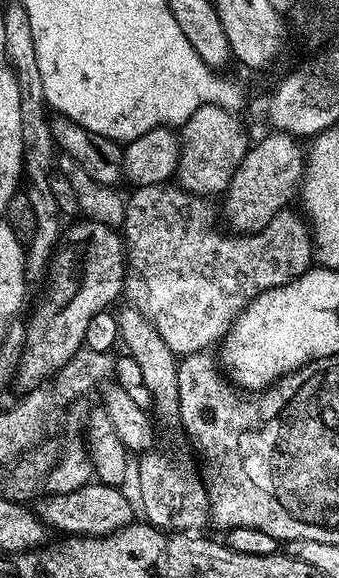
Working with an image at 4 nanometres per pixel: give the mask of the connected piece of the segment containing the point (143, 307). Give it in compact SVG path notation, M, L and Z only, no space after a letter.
M152 184L151 186L139 186L137 188L131 189L131 194L128 194L126 198L126 219L122 222L121 229L124 231L124 245L127 249L126 251L126 260L127 260L127 267L126 267L126 289L124 291L125 297L129 299L133 306L136 309L140 310L144 313L148 319L152 322L155 326L156 331L160 332L160 336L164 338L164 343L168 344L168 348L171 349L171 352L177 356L185 356L188 354L194 354L197 350L205 350L207 351L210 348L210 345L217 343L219 340L226 337L226 333L230 330L230 325L234 323L235 318L237 318L238 313L240 313L245 306L249 304L252 299L259 294L260 292L264 292L265 290L271 290L272 288L280 288L284 284L288 284L292 281L293 278L299 278L300 275L305 272L306 270L311 269L312 266L312 242L311 239L308 237L307 231L306 234L304 231L301 230L300 227L294 226L294 222L292 219L289 218L289 213L283 212L274 217L271 222L264 227L263 230L256 230L253 232L229 232L230 234L225 234L224 231L218 227L218 218L214 215L214 206L212 203L213 201L207 200L201 194L190 194L187 190L183 190L181 186L177 184Z

